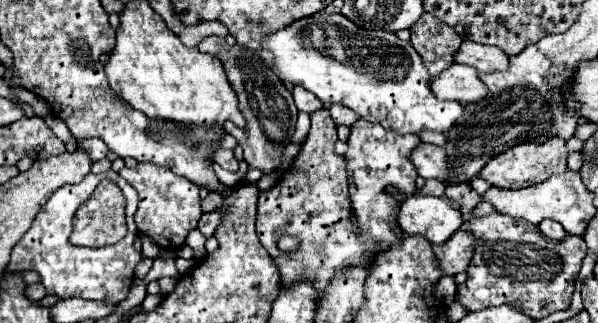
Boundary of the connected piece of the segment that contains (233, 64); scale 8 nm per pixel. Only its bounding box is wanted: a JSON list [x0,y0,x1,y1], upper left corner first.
[198,36,298,174]

